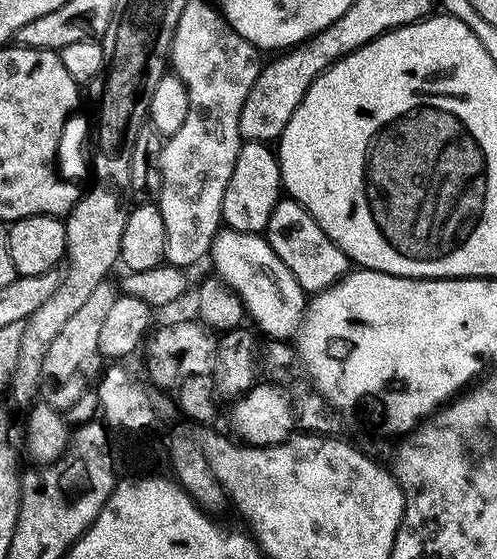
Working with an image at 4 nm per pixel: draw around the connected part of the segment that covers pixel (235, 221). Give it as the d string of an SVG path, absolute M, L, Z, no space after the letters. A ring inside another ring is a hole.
M238 140L230 154L228 182L220 198L222 227L234 238L262 238L272 226L272 218L284 206L280 166L269 143L260 140Z

